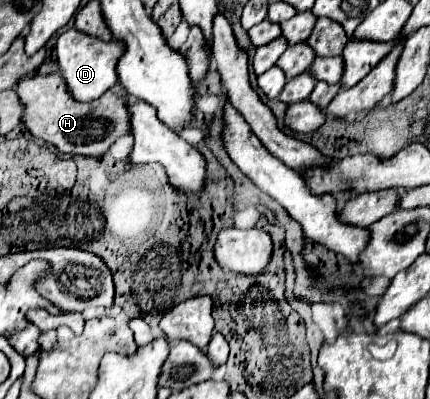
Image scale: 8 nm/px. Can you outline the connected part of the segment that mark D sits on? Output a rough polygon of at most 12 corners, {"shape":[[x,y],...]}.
{"shape":[[71,28],[57,38],[59,74],[75,102],[117,80],[121,42]]}

